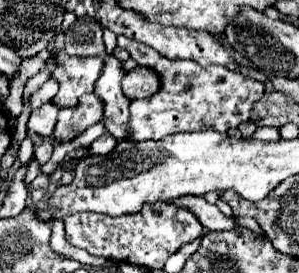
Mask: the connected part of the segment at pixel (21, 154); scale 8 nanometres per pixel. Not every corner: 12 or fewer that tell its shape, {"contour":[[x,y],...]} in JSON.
{"contour":[[29,137],[21,143],[17,159],[25,165],[33,157],[33,143]]}

